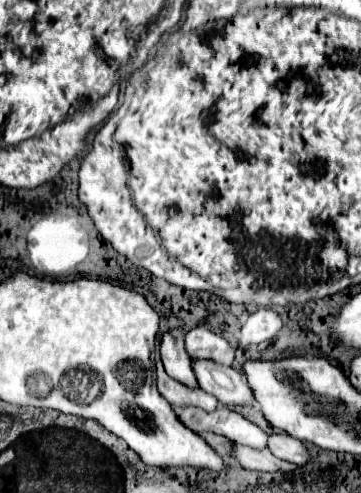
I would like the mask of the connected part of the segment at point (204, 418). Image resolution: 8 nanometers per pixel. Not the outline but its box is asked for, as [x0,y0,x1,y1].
[175,406,269,450]

